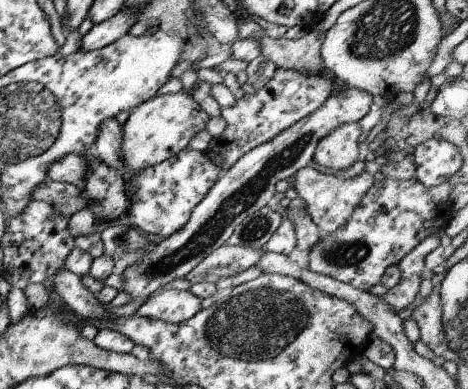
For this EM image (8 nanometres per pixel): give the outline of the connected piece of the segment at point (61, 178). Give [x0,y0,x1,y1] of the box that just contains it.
[45,153,90,187]

